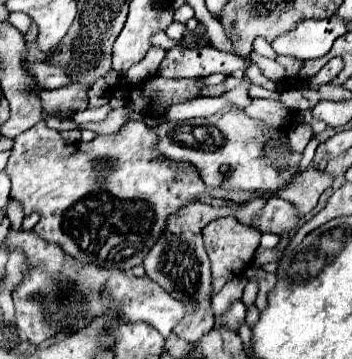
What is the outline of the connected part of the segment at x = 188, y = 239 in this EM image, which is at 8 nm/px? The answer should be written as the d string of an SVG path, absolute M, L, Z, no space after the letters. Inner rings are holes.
M192 202L192 206L186 206L184 210L180 210L180 214L172 214L172 218L168 218L168 226L164 234L160 234L160 242L156 242L156 246L152 246L152 250L144 258L148 278L160 284L168 294L172 294L172 298L184 302L186 316L176 326L176 334L186 342L196 342L202 334L214 328L214 316L212 310L208 310L208 302L212 298L212 274L204 250L202 230L216 218L234 215L234 206L216 207Z

